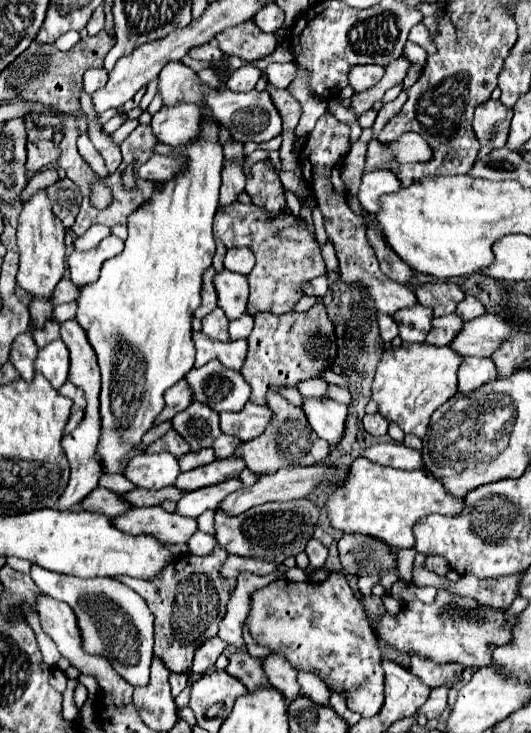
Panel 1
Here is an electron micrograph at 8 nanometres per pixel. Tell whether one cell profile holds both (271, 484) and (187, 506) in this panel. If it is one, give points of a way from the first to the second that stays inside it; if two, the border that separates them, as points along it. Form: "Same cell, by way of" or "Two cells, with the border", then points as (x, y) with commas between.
Two cells, with the border (216, 511), (220, 501), (225, 496), (243, 487)

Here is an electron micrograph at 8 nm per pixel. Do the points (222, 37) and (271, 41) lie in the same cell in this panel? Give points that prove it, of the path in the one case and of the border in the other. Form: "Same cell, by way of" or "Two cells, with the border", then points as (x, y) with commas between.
Same cell, by way of (250, 38)

